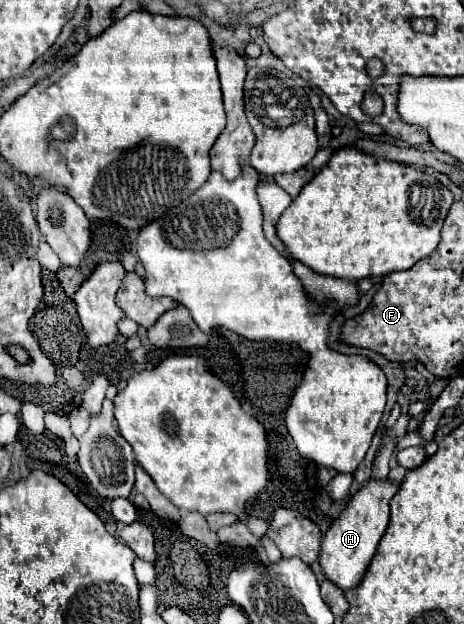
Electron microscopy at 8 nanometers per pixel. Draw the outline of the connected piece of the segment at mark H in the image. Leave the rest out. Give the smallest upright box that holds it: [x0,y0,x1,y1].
[320,481,398,591]

